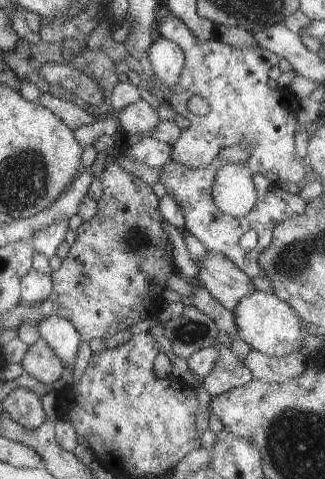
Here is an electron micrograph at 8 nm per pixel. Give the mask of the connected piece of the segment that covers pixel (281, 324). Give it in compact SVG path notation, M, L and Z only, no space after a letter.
M253 291L245 295L232 312L235 319L236 338L245 342L250 349L267 356L285 357L289 353L299 352L305 335L301 328L301 319L291 307L280 301L272 292Z

